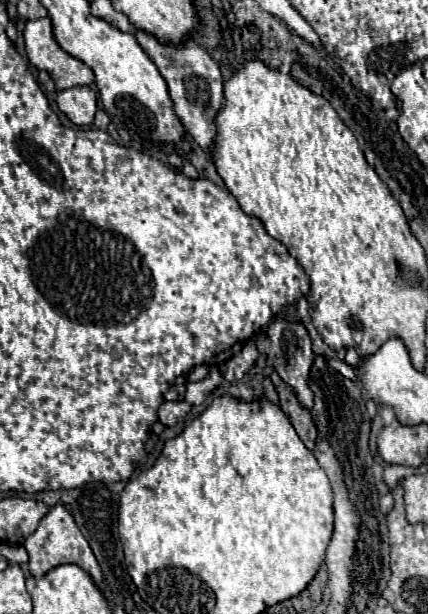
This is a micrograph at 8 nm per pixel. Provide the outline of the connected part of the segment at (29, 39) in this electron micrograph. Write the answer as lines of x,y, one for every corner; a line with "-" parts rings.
48,17
28,21
24,29
24,41
30,63
38,69
46,69
58,91
76,85
90,85
94,81
92,69
80,59
62,51
62,47
56,43

